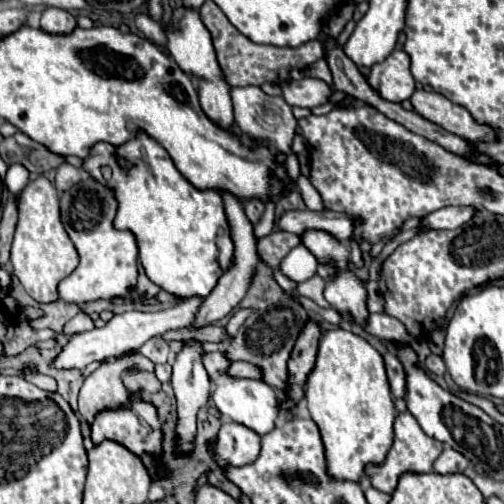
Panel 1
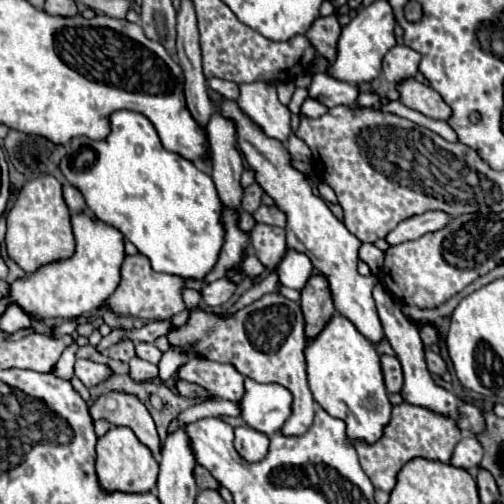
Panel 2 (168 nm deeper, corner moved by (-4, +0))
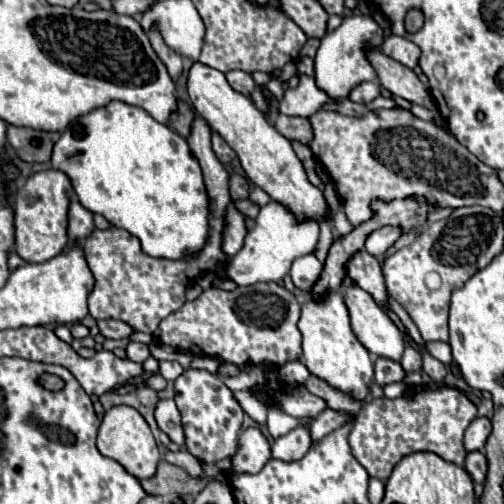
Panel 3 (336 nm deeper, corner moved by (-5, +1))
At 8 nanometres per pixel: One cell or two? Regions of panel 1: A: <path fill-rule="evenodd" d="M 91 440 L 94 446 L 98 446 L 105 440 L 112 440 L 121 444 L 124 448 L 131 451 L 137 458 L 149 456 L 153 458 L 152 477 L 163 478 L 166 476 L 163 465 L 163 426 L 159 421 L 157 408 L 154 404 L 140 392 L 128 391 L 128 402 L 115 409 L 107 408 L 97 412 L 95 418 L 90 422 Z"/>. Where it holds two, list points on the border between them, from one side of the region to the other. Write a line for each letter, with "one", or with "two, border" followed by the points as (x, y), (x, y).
A: one

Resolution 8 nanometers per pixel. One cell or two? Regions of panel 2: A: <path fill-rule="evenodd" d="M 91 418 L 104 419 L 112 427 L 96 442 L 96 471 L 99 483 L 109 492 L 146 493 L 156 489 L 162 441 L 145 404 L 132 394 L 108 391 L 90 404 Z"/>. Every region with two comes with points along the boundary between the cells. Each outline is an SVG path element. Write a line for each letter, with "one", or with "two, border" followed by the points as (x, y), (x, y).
A: two, border (112, 425), (126, 425), (158, 458)

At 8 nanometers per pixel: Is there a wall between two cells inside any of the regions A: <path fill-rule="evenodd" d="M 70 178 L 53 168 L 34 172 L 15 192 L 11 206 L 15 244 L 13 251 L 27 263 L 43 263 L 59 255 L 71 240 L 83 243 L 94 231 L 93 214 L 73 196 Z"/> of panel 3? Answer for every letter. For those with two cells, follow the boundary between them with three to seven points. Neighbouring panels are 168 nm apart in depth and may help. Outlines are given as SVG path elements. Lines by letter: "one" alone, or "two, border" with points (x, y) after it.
A: two, border (73, 196), (68, 204), (67, 235), (70, 240)

